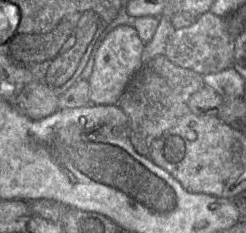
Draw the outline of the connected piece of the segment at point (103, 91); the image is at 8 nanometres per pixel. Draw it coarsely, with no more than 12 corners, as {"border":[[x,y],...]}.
{"border":[[131,24],[101,42],[88,79],[90,104],[118,105],[143,66]]}

